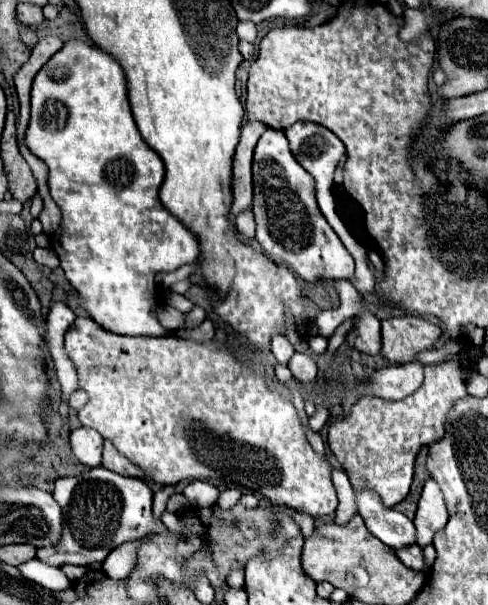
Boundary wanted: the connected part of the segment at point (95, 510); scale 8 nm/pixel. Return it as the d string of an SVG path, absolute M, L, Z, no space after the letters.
M99 465L87 469L81 475L57 479L53 495L63 509L65 533L57 547L37 549L35 557L47 565L61 567L65 563L101 563L113 551L113 547L143 539L149 533L166 533L165 525L151 511L153 491L147 487L143 479L123 477Z

